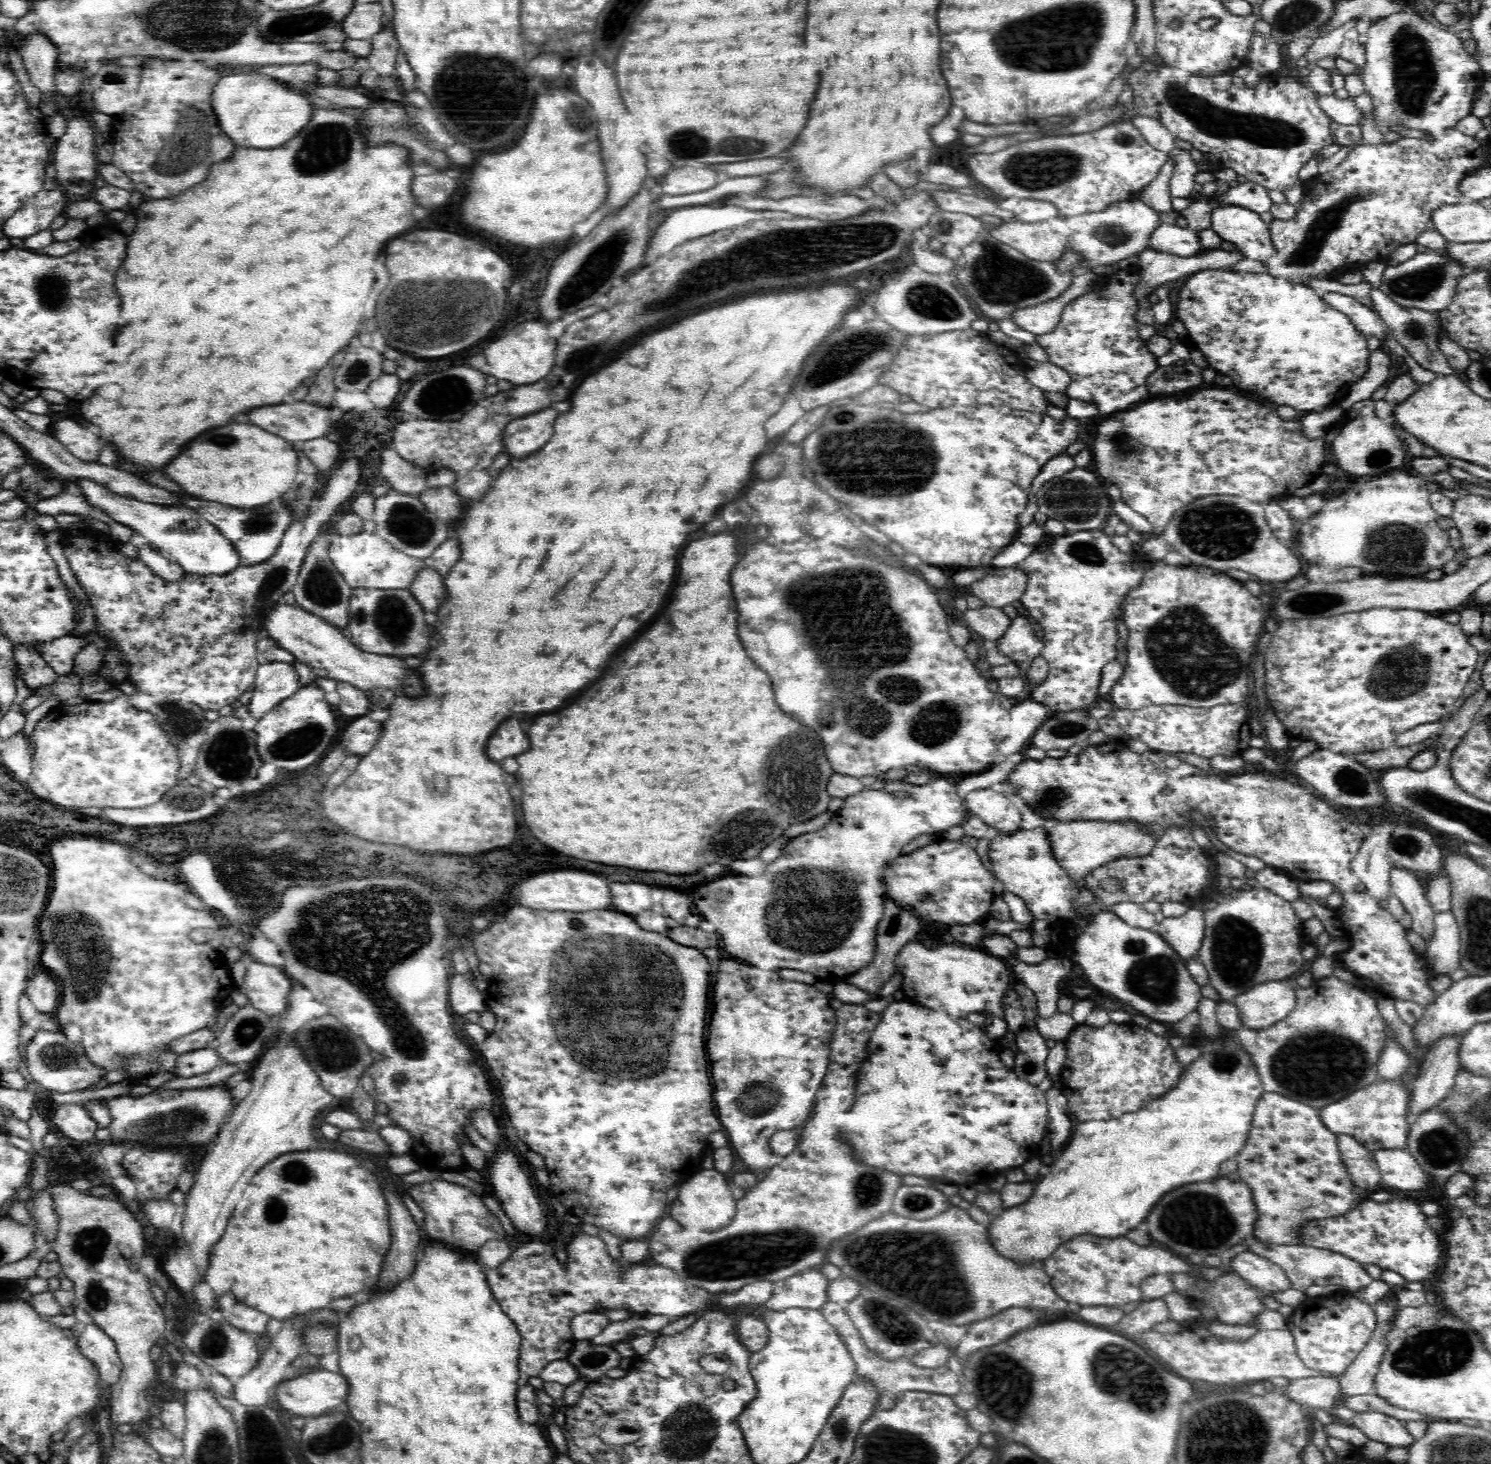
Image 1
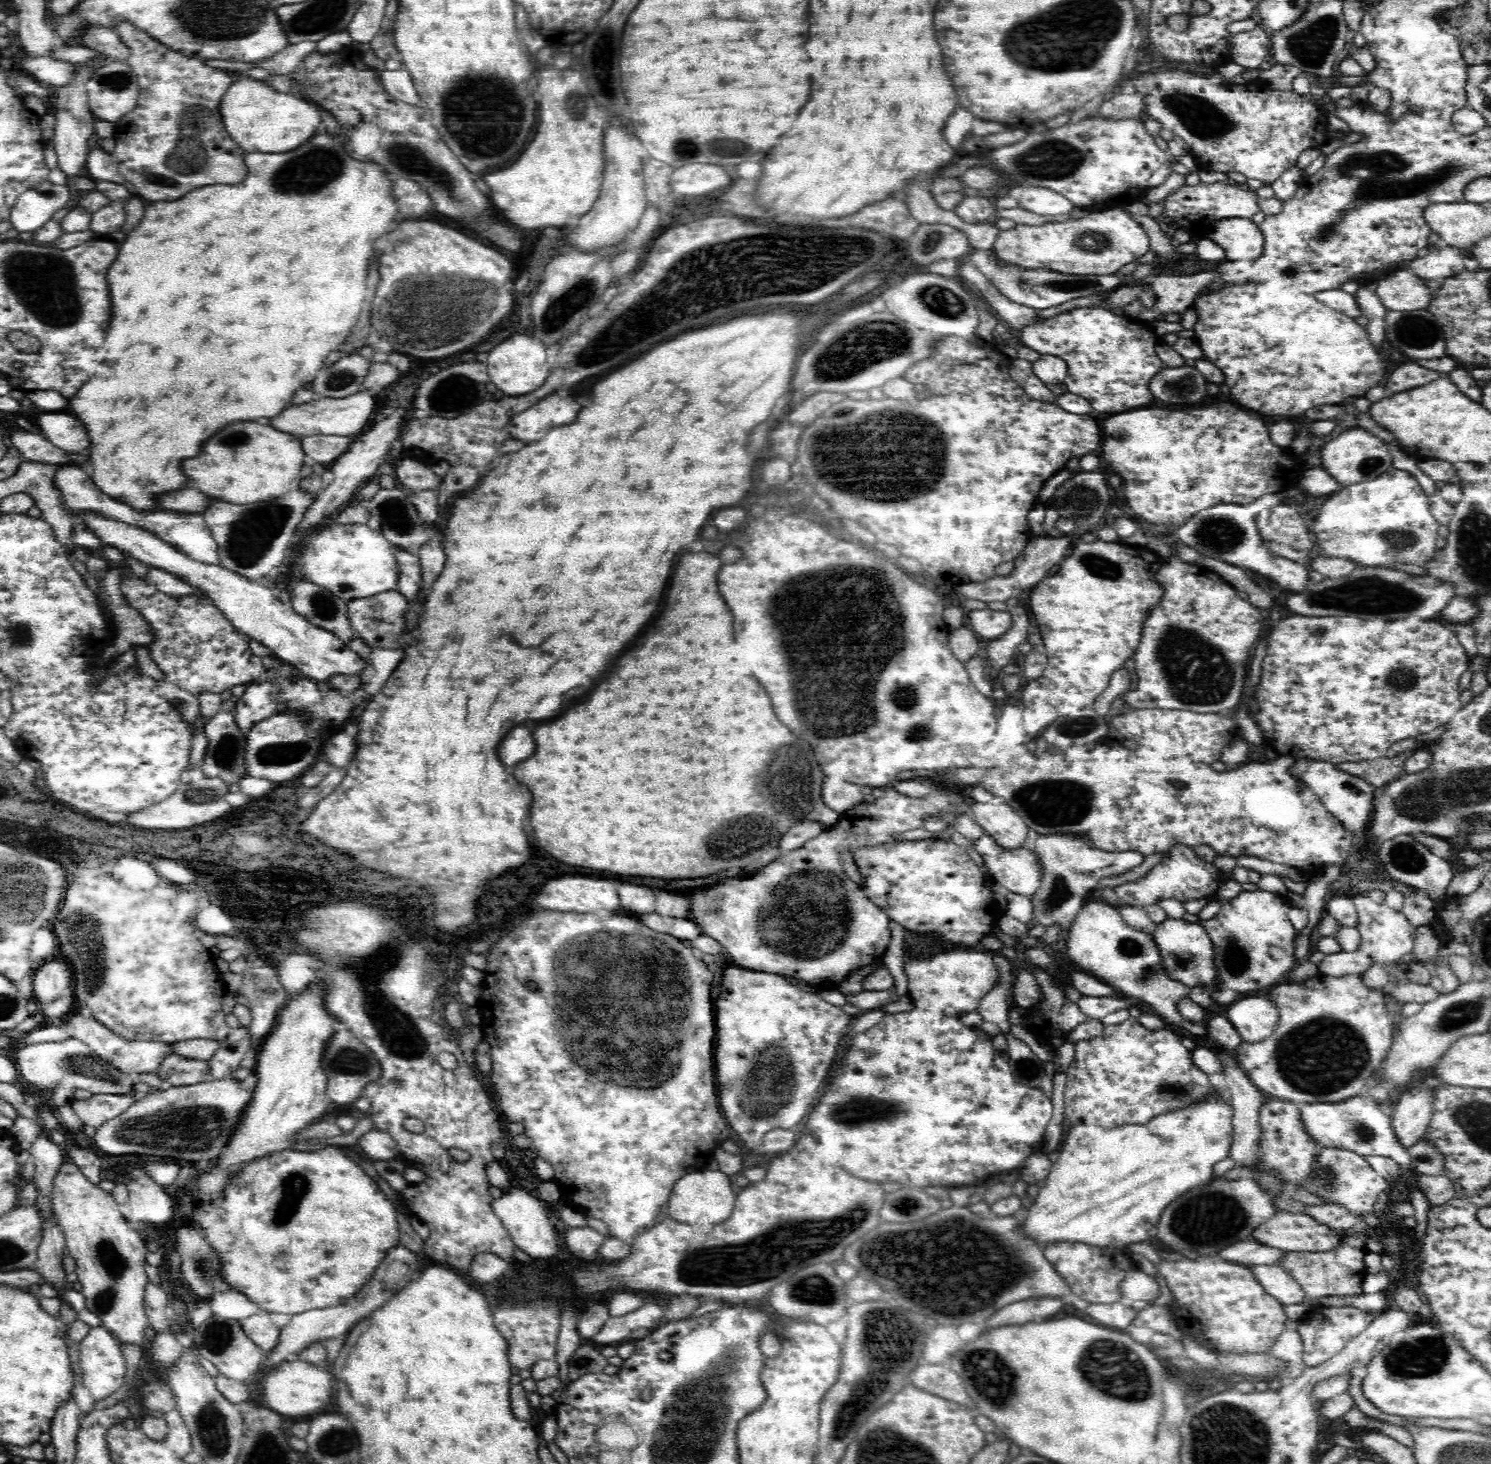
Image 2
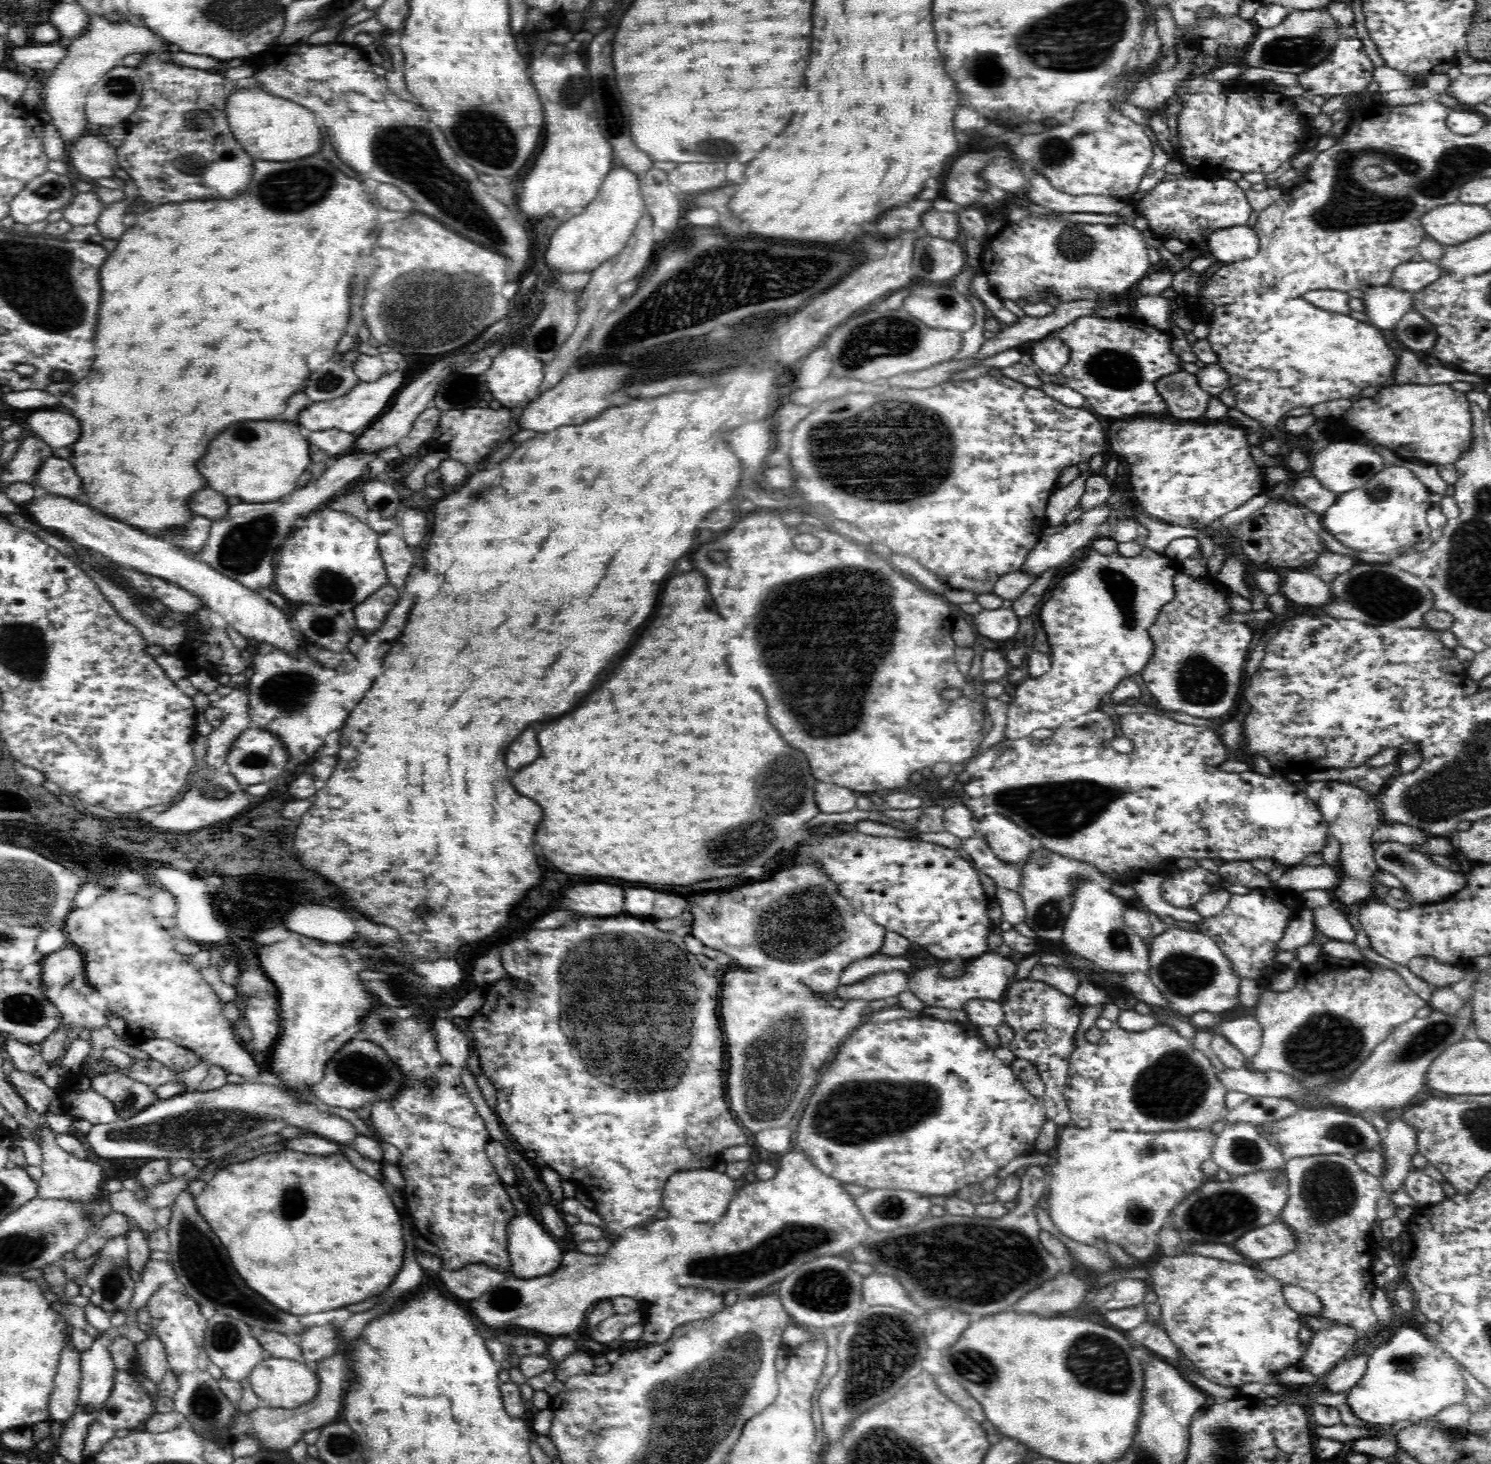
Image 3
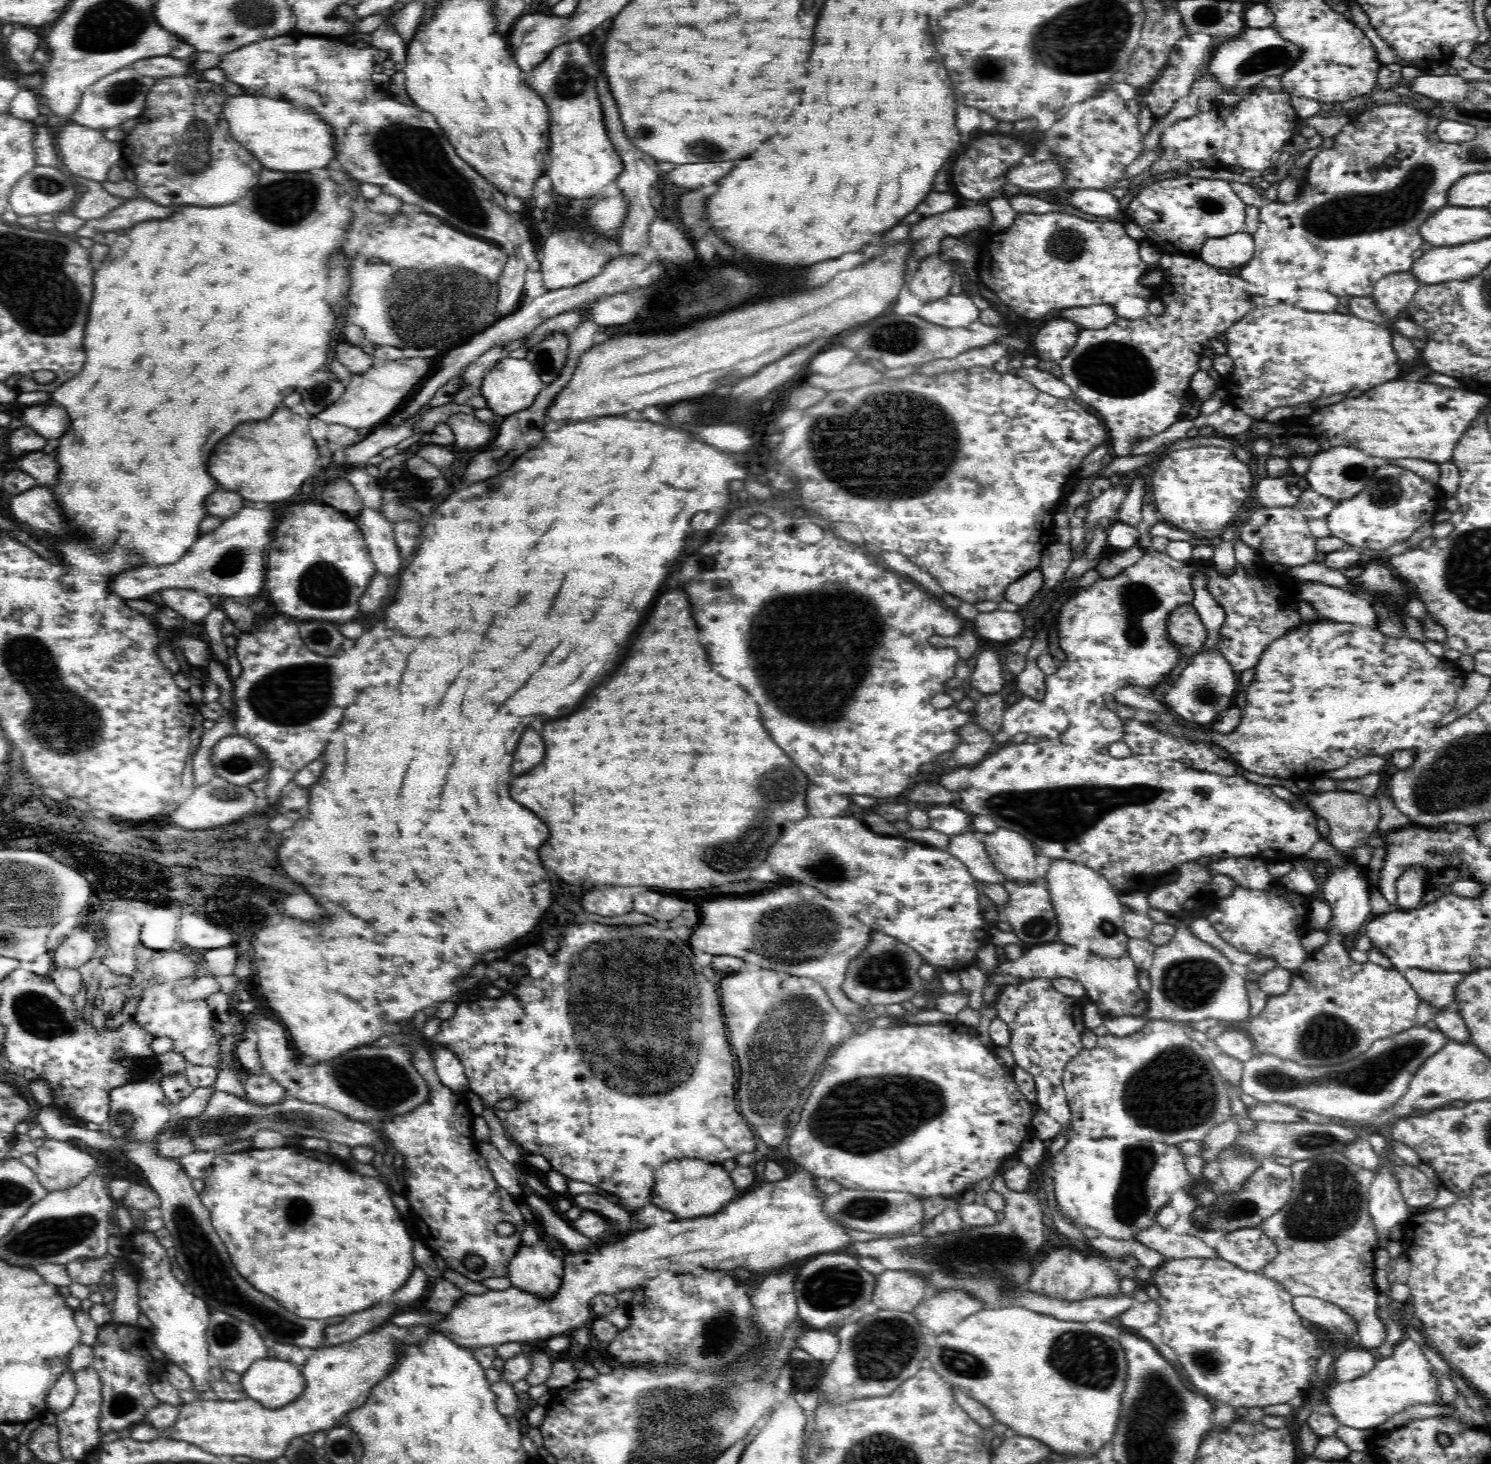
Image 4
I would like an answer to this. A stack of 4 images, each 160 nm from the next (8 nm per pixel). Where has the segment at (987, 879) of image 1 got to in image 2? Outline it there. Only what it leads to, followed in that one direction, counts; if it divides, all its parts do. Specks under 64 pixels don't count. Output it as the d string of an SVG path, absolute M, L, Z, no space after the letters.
M930 837L918 841L896 838L890 844L856 850L853 856L866 884L860 890L886 913L886 918L896 921L907 931L925 935L937 933L942 942L948 941L959 948L981 948L984 936L994 934L998 911L994 907L990 881L966 853L966 849L942 838Z

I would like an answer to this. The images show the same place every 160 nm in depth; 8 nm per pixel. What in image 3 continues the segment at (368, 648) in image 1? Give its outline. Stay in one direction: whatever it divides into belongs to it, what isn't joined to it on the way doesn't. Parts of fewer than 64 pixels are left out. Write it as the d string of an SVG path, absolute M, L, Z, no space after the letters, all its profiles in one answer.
M386 584L354 607L350 617L357 632L376 632L382 628L390 610L398 604L398 590L395 586Z

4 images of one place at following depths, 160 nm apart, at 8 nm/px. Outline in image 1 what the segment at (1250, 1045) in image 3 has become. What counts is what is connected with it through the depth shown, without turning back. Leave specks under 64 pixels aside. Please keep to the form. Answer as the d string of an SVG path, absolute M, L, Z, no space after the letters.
M1294 978L1262 982L1235 999L1240 1020L1253 1029L1268 1028L1286 1018L1297 1004Z

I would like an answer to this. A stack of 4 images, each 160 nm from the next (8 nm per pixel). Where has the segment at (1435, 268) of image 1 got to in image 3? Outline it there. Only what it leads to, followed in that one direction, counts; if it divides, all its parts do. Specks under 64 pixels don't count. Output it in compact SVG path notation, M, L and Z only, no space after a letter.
M1390 284L1367 290L1363 299L1369 322L1380 329L1394 328L1405 314L1414 311L1414 293Z

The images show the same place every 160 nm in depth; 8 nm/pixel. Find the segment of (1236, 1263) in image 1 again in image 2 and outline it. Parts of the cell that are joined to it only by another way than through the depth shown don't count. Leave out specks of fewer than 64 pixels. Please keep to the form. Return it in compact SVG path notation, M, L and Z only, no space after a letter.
M1251 1265L1248 1267L1253 1271L1253 1275L1263 1289L1282 1304L1306 1303L1303 1288L1294 1280L1294 1277L1284 1272L1280 1265Z

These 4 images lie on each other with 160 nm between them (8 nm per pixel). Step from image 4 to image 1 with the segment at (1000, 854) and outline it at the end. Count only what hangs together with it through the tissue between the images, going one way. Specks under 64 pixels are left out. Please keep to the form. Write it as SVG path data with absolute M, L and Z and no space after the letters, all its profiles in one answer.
M992 788L972 790L964 802L969 814L978 815L996 832L1013 833L1022 828L1021 813L1015 804Z

